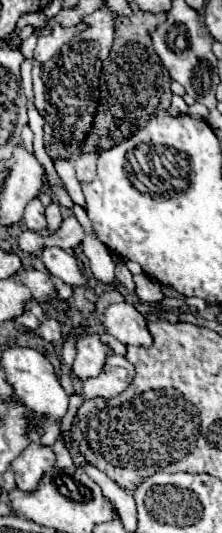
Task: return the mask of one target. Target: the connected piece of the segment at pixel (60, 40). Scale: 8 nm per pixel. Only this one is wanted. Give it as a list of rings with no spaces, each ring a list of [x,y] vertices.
[[[80,24],[80,26],[74,26],[74,28],[68,28],[68,30],[52,32],[50,36],[38,38],[38,44],[36,44],[36,48],[34,48],[34,60],[36,60],[42,68],[42,64],[48,62],[48,60],[60,50],[60,46],[62,46],[64,42],[68,42],[72,36],[76,36],[80,30],[82,30],[82,24]]]

